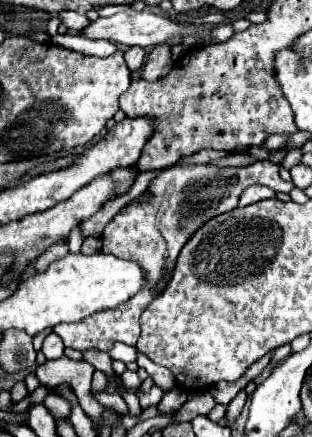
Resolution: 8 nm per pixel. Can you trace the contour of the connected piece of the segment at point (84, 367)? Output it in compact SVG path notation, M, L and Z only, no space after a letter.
M60 357L56 361L46 361L44 365L34 367L32 373L38 377L40 383L48 387L70 383L84 413L90 415L94 421L102 421L104 405L100 405L100 401L92 397L90 383L92 383L94 367L88 361L72 361L68 357Z

